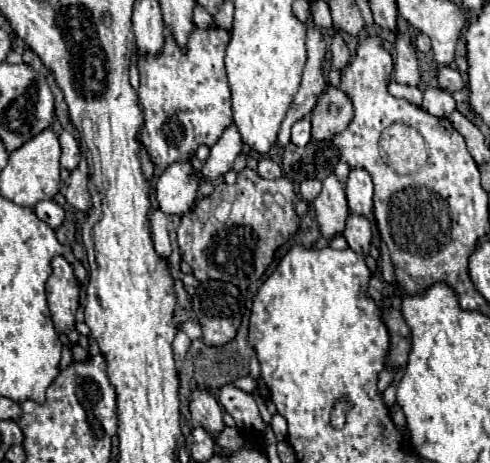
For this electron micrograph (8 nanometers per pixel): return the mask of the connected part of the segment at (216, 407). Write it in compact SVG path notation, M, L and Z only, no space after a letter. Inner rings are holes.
M198 387L192 397L190 397L190 413L192 417L214 437L218 437L224 429L224 411L218 403L216 397L208 395L208 391L204 387Z

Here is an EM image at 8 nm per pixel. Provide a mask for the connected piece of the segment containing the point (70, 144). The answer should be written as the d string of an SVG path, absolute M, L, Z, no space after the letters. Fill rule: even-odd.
M64 131L60 135L60 145L62 145L62 159L60 159L60 165L66 167L68 171L74 171L80 163L80 147L78 147L78 141L72 133Z

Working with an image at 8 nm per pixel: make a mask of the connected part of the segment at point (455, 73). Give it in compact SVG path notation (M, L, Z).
M450 65L440 67L440 71L438 71L438 83L440 83L442 89L446 89L450 93L454 93L454 91L458 91L458 89L464 87L464 79L462 79L460 71L456 67L450 67Z

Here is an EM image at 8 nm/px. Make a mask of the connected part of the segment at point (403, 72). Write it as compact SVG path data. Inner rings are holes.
M406 31L398 33L396 39L396 67L394 67L394 79L400 85L416 87L420 81L420 67L416 49L410 43L410 37Z

